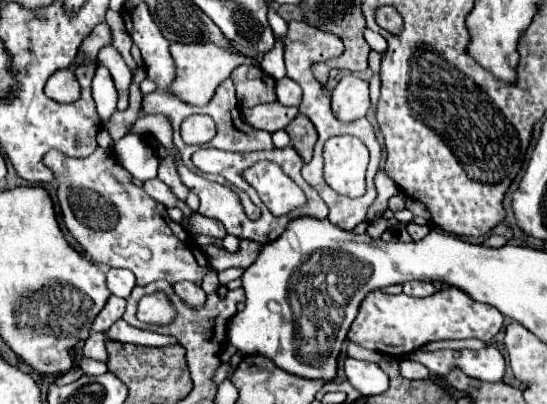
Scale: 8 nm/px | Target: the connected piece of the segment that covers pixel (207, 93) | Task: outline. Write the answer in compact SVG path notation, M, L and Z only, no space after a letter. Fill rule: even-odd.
M212 41L204 43L172 43L170 53L176 61L176 79L172 83L172 91L190 105L206 105L206 101L212 99L216 87L230 77L230 73L244 65L244 63L256 63L252 57L244 53L232 53L228 49L222 49L220 45L214 45Z

